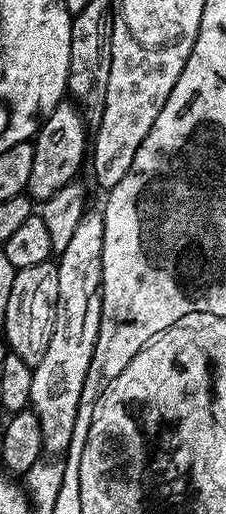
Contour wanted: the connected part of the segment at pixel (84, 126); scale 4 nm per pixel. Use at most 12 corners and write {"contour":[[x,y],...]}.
{"contour":[[74,102],[39,126],[26,194],[53,197],[76,182],[89,124]]}

